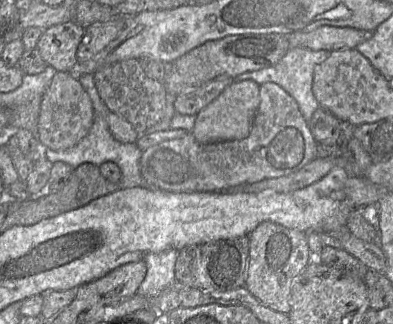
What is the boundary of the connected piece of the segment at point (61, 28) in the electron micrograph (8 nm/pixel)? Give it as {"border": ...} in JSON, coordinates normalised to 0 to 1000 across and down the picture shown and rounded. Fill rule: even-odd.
{"border":[[[188,65],[132,77],[109,96],[92,148],[120,201],[148,222],[178,222],[196,198],[196,148],[214,96]]]}

